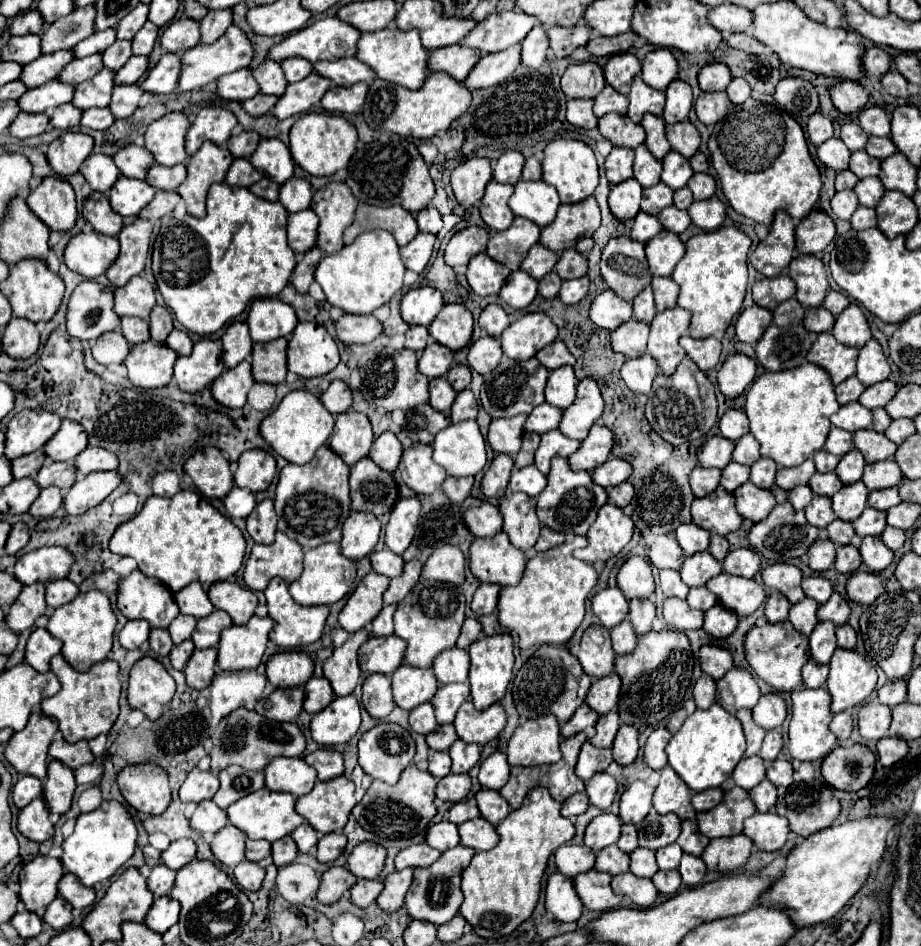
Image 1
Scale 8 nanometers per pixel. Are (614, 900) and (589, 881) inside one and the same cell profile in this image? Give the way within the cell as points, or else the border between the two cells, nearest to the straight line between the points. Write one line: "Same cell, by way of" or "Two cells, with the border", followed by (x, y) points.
Same cell, by way of (594, 892)

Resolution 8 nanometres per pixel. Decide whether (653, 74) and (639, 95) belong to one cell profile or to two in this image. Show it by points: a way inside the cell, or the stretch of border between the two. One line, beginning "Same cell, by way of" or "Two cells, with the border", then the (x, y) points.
Two cells, with the border (640, 74), (641, 77), (644, 79), (644, 82), (648, 84), (648, 86), (651, 86), (656, 90), (665, 91)

